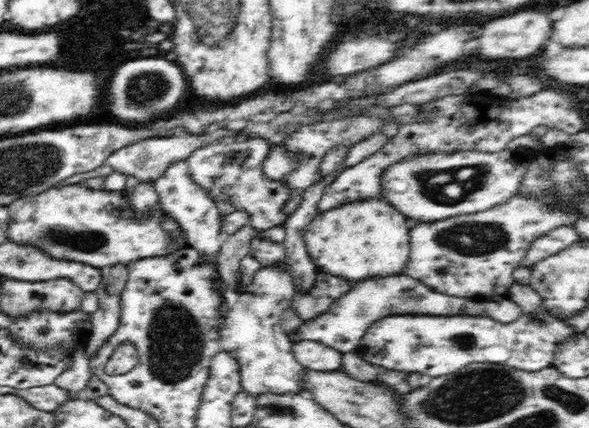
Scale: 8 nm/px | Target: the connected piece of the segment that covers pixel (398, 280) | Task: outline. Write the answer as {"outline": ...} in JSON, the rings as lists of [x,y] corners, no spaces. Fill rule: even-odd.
{"outline":[[[388,276],[388,278],[370,278],[354,286],[348,294],[340,298],[340,302],[332,302],[332,306],[324,312],[318,314],[314,320],[302,322],[298,330],[294,330],[290,340],[295,343],[298,341],[309,340],[322,343],[338,352],[347,353],[360,342],[364,332],[370,328],[372,322],[392,316],[392,314],[420,314],[420,316],[488,316],[494,318],[496,322],[508,324],[520,318],[520,306],[506,300],[506,298],[452,298],[448,294],[438,294],[434,290],[428,290],[428,286],[416,282],[414,278],[408,276]]]}

